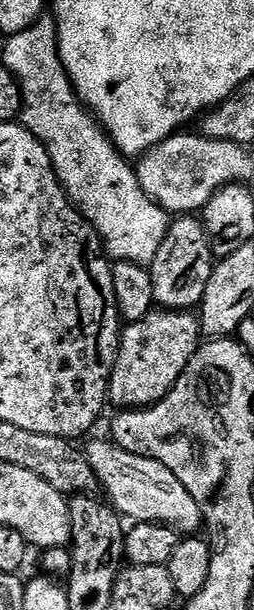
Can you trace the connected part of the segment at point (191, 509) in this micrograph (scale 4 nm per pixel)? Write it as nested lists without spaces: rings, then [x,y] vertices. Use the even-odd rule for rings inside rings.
[[[97,439],[84,448],[91,469],[97,474],[100,490],[107,496],[114,510],[133,523],[166,523],[179,533],[197,533],[203,527],[199,504],[183,487],[183,481],[159,461],[144,459],[112,441]],[[109,494],[109,495],[108,495]],[[187,531],[187,532],[185,532]]]

